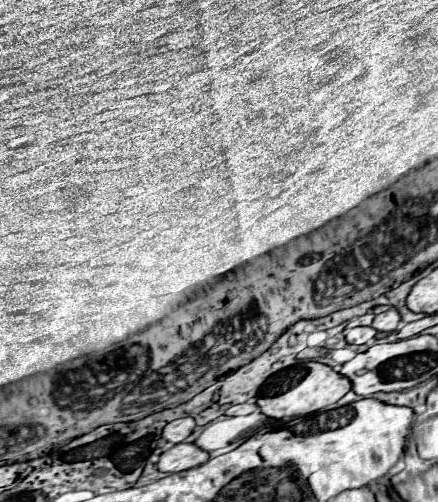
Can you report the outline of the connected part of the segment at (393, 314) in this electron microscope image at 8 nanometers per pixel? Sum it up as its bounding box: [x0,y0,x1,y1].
[372,307,400,333]

